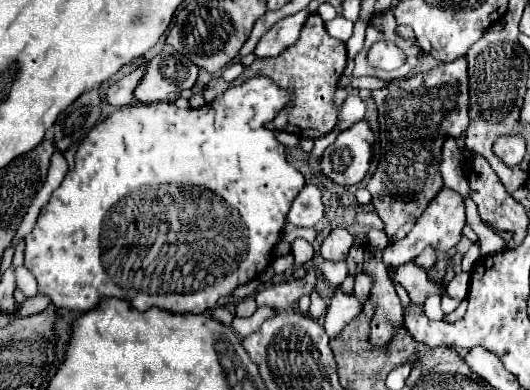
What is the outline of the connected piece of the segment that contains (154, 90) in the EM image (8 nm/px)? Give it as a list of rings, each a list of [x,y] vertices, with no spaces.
[[[171,45],[155,55],[147,65],[133,97],[139,103],[175,101],[183,89],[191,89],[197,79],[197,65],[177,53]]]

